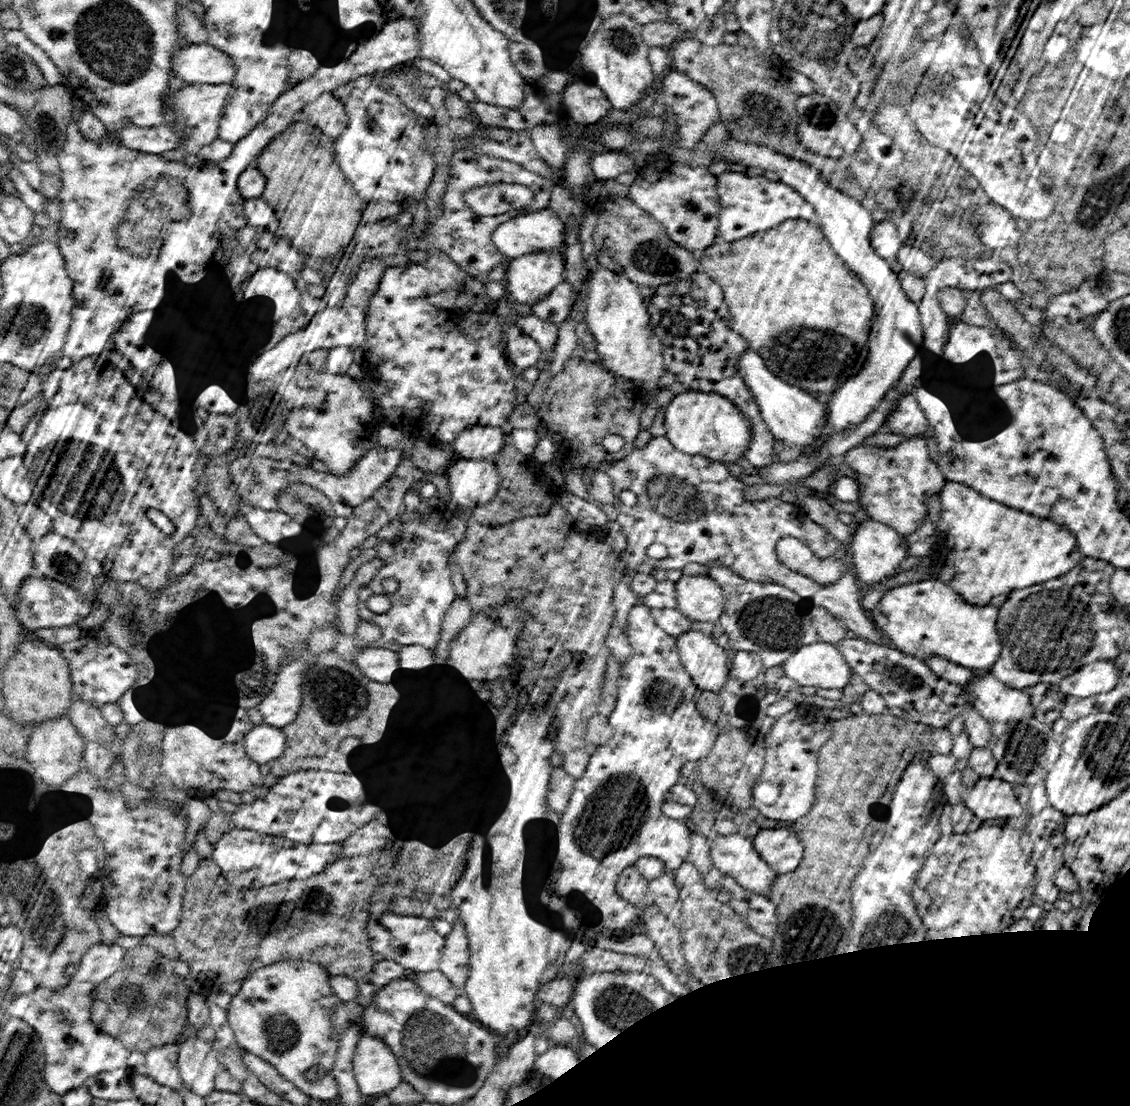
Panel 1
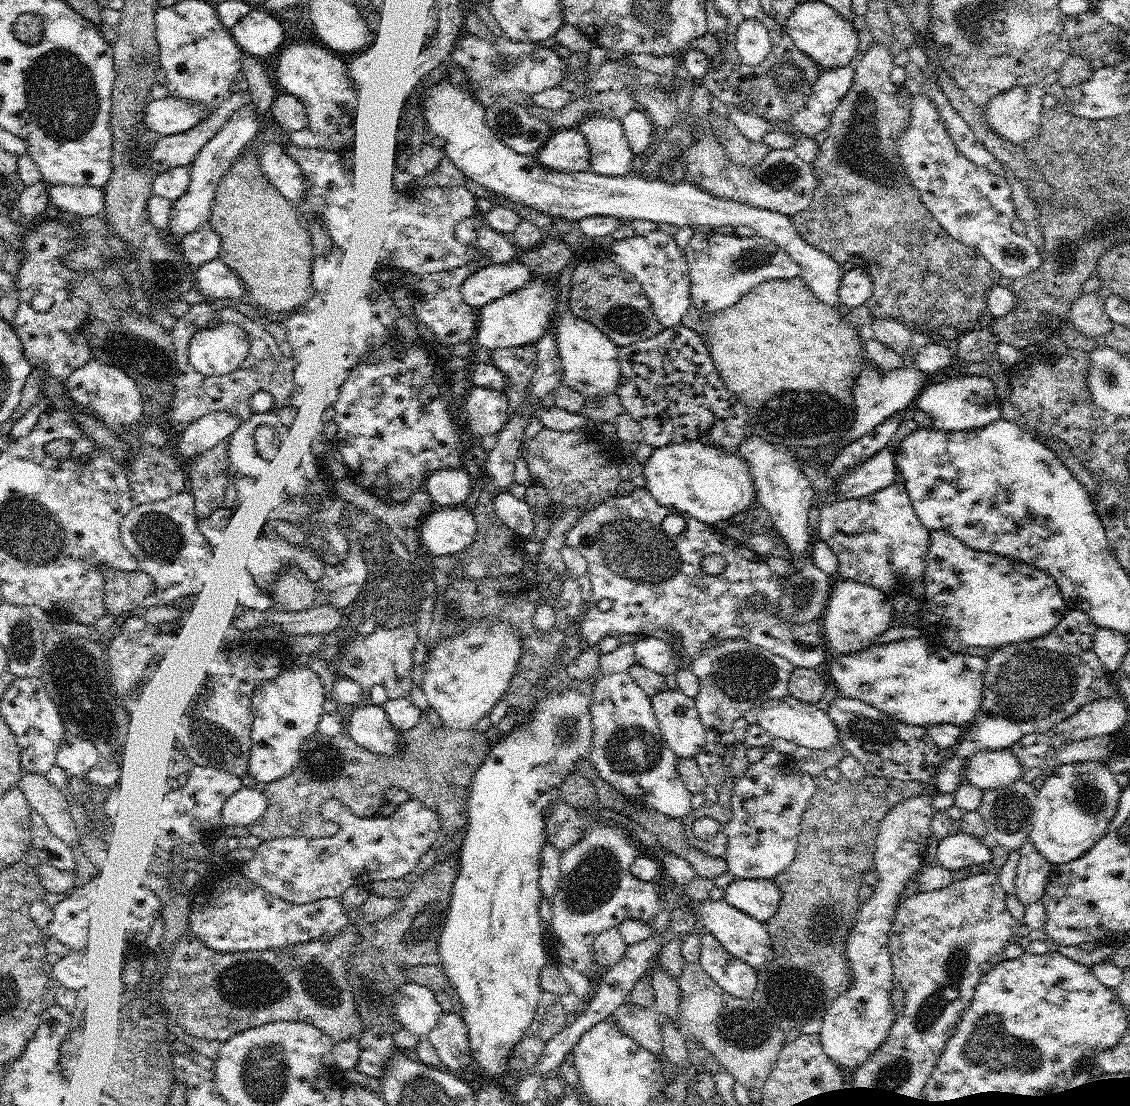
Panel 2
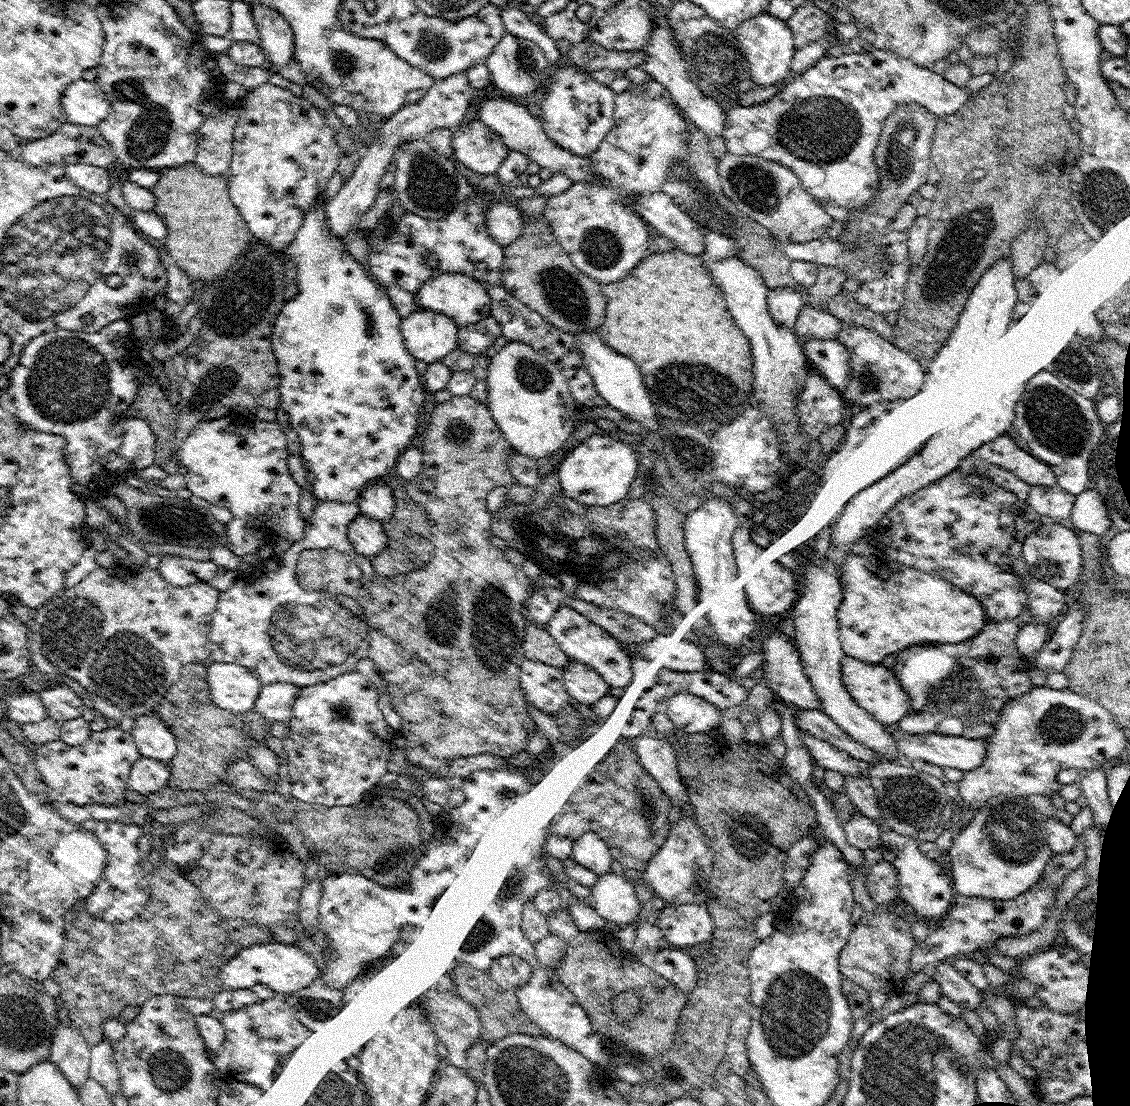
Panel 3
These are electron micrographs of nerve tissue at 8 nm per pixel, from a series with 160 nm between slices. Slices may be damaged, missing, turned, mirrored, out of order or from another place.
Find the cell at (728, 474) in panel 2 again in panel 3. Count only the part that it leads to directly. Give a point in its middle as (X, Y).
(598, 473)

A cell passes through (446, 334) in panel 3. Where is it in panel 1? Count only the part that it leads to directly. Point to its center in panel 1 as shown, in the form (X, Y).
(531, 278)

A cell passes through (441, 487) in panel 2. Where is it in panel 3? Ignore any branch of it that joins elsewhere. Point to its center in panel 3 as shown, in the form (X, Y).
(377, 501)

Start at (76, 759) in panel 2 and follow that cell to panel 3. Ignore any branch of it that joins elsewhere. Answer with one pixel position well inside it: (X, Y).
(98, 773)

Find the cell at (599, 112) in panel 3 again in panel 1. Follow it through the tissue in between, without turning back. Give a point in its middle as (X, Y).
(697, 111)

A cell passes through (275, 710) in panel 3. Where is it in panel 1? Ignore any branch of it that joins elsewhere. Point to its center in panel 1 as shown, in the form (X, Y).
(417, 661)

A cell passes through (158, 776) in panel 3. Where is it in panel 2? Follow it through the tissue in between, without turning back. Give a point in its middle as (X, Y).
(247, 806)

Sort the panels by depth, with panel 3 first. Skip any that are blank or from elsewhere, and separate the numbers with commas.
3, 1, 2

